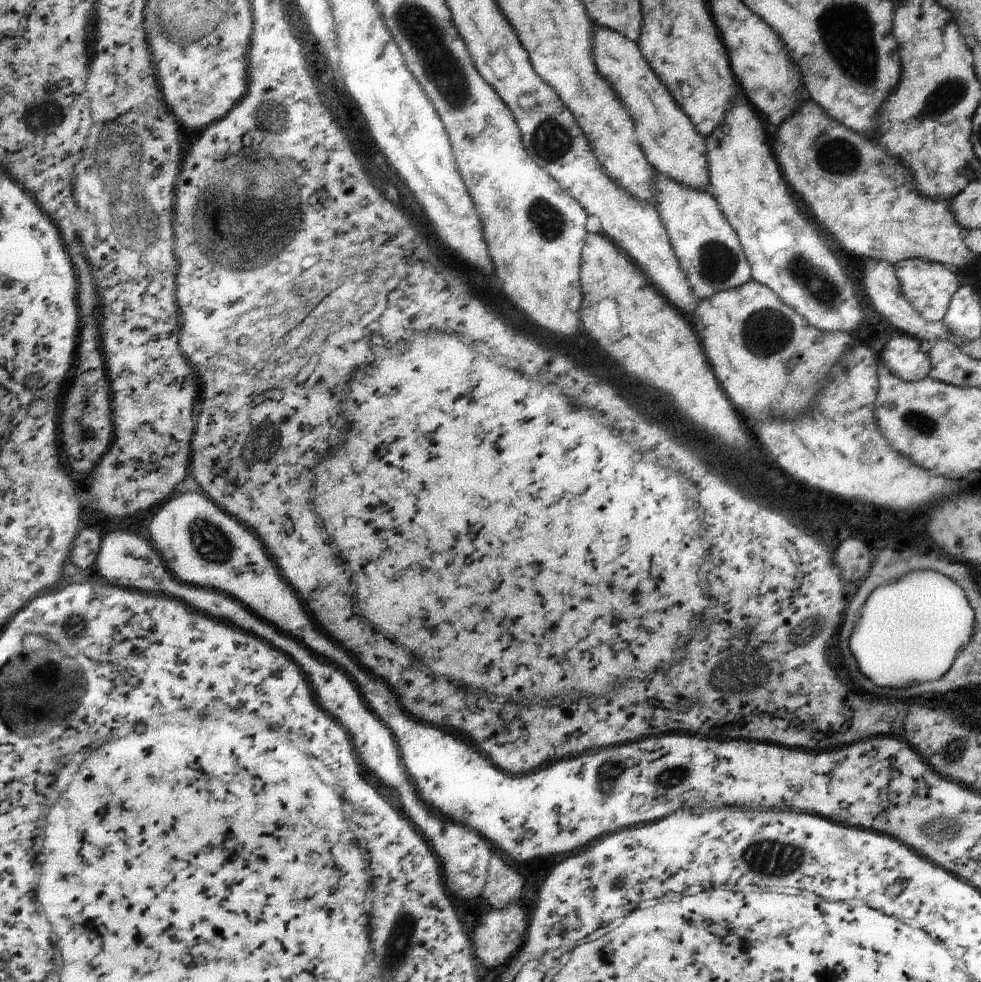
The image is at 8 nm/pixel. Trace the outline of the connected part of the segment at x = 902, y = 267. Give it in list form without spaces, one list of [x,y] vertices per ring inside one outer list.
[[[923,258],[904,259],[894,264],[893,267],[902,296],[912,305],[912,308],[928,322],[937,323],[942,321],[952,295],[962,286],[956,270],[942,263]]]

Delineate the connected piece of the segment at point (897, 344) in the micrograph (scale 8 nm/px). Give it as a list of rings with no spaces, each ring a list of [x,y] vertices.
[[[910,335],[891,339],[878,353],[878,359],[898,378],[916,382],[929,376],[931,362],[928,352],[920,350],[921,341]]]

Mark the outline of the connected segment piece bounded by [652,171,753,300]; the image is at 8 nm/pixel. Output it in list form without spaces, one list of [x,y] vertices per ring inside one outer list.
[[[657,171],[654,175],[654,180],[652,180],[652,190],[656,192],[653,196],[653,207],[657,210],[660,222],[666,229],[670,244],[673,246],[674,254],[679,260],[680,268],[685,274],[687,283],[698,299],[705,299],[714,293],[736,288],[753,279],[750,263],[741,247],[738,235],[730,224],[728,224],[726,217],[718,208],[718,203],[709,191],[704,192],[687,187],[672,177],[666,176],[664,173],[658,173]]]

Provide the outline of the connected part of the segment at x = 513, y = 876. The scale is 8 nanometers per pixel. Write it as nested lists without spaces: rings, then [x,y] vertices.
[[[492,854],[488,866],[488,882],[482,890],[486,902],[494,908],[506,908],[510,902],[518,902],[522,898],[524,880],[522,876],[512,870],[504,858]]]

